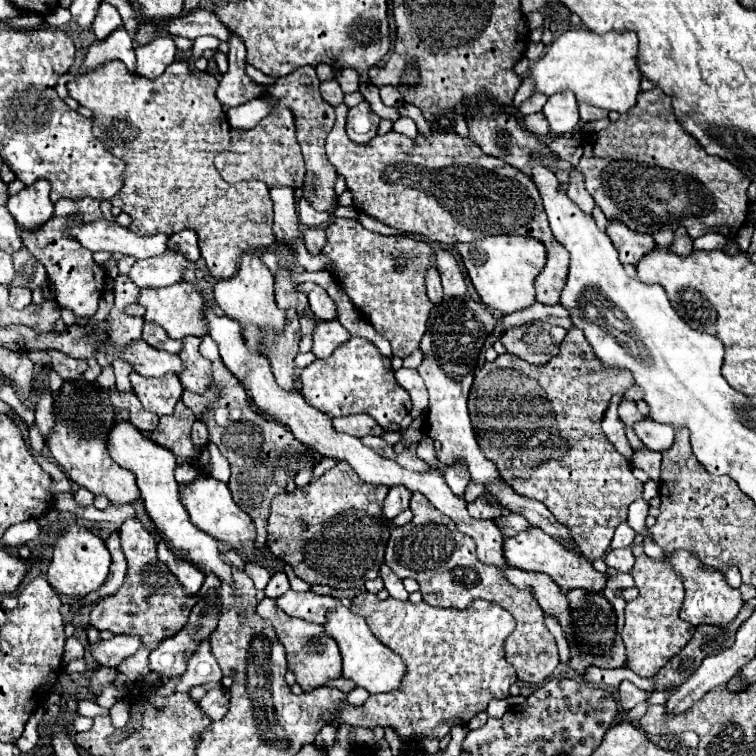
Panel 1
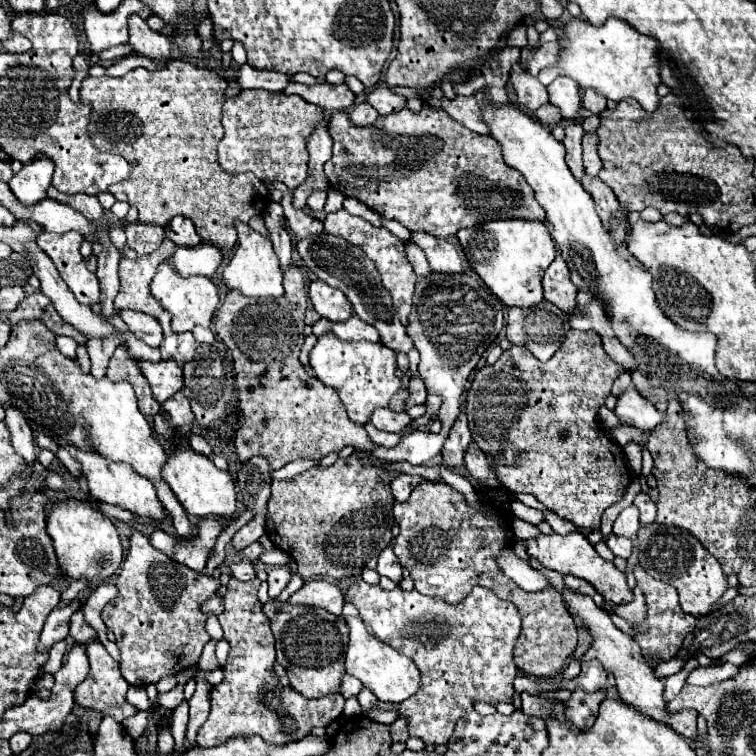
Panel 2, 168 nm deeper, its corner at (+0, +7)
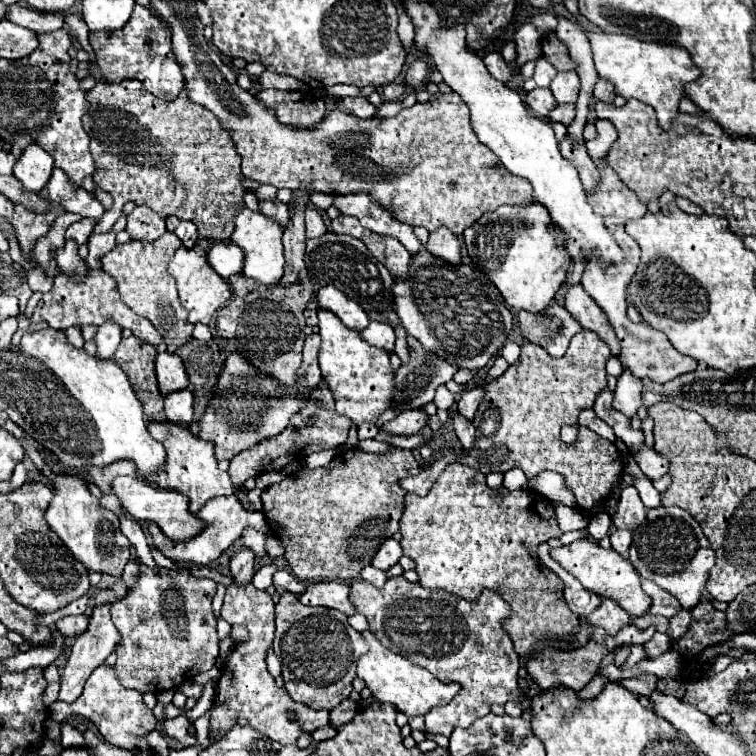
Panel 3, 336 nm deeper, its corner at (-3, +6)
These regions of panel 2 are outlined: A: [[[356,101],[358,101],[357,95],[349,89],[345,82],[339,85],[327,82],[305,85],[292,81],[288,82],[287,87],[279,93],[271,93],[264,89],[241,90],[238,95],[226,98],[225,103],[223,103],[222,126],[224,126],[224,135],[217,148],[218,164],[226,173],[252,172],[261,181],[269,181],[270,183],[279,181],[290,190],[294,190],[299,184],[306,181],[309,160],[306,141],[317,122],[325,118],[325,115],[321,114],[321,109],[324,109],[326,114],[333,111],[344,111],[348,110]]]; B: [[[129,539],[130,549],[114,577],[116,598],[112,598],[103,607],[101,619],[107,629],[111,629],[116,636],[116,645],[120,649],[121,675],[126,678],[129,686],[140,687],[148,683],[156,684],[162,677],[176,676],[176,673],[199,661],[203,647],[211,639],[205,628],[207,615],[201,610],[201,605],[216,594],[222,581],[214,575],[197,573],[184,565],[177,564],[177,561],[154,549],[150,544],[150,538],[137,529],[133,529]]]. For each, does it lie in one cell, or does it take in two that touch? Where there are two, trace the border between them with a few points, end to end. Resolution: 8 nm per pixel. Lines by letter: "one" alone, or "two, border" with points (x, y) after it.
A: two, border (280, 93), (298, 94), (321, 108)
B: one

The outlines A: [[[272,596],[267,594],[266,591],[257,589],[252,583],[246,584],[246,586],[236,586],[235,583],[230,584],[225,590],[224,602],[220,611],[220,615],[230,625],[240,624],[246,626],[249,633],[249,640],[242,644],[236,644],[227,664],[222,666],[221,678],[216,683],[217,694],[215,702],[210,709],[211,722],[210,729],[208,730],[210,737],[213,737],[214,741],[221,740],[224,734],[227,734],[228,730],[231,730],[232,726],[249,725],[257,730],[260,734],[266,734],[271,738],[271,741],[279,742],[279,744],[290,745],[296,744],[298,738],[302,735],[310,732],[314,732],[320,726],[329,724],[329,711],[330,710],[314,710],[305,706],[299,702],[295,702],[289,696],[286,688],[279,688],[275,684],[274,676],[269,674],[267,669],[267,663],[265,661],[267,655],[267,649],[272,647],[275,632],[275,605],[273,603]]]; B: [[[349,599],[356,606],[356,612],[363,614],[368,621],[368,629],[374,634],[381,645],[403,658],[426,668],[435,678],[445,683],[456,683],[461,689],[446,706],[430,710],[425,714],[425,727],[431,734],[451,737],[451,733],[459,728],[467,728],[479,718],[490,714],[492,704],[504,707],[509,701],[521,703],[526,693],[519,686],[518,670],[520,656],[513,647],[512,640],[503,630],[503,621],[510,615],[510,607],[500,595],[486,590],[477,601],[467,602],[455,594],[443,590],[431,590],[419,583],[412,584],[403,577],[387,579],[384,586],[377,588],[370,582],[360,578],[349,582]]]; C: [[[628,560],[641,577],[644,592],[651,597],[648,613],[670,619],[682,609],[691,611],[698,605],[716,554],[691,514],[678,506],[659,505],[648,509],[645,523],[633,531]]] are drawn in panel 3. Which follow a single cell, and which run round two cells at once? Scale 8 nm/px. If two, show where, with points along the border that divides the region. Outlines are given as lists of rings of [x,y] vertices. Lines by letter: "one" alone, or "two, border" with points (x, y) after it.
A: one
B: one
C: two, border (642, 579), (650, 579), (662, 589), (665, 589), (678, 601), (682, 608)

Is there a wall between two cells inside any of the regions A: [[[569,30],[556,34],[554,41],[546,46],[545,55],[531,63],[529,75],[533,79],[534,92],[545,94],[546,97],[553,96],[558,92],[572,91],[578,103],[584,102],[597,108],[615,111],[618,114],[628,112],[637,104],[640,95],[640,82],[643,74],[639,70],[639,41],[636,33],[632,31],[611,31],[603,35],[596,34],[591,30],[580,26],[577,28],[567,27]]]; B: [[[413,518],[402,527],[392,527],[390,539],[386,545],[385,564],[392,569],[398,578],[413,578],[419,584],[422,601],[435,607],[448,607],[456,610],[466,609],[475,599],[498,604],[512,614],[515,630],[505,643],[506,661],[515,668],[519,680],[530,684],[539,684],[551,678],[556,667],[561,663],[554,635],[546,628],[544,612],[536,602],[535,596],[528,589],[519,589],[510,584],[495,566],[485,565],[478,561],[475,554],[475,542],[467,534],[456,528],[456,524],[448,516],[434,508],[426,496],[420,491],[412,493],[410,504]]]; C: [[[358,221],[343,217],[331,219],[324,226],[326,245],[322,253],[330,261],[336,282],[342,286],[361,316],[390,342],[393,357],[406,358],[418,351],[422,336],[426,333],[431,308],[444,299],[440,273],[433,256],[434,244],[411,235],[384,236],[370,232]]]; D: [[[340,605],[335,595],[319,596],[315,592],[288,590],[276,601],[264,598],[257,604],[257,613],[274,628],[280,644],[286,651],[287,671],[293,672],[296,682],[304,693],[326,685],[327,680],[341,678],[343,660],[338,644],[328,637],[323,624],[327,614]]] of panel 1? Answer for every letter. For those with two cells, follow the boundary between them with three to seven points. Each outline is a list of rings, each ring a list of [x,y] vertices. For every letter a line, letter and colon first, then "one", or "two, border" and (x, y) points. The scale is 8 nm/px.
A: one
B: one
C: two, border (436, 267), (431, 266), (424, 273), (426, 295), (433, 304)
D: two, border (276, 601), (275, 604), (285, 613), (322, 625)

